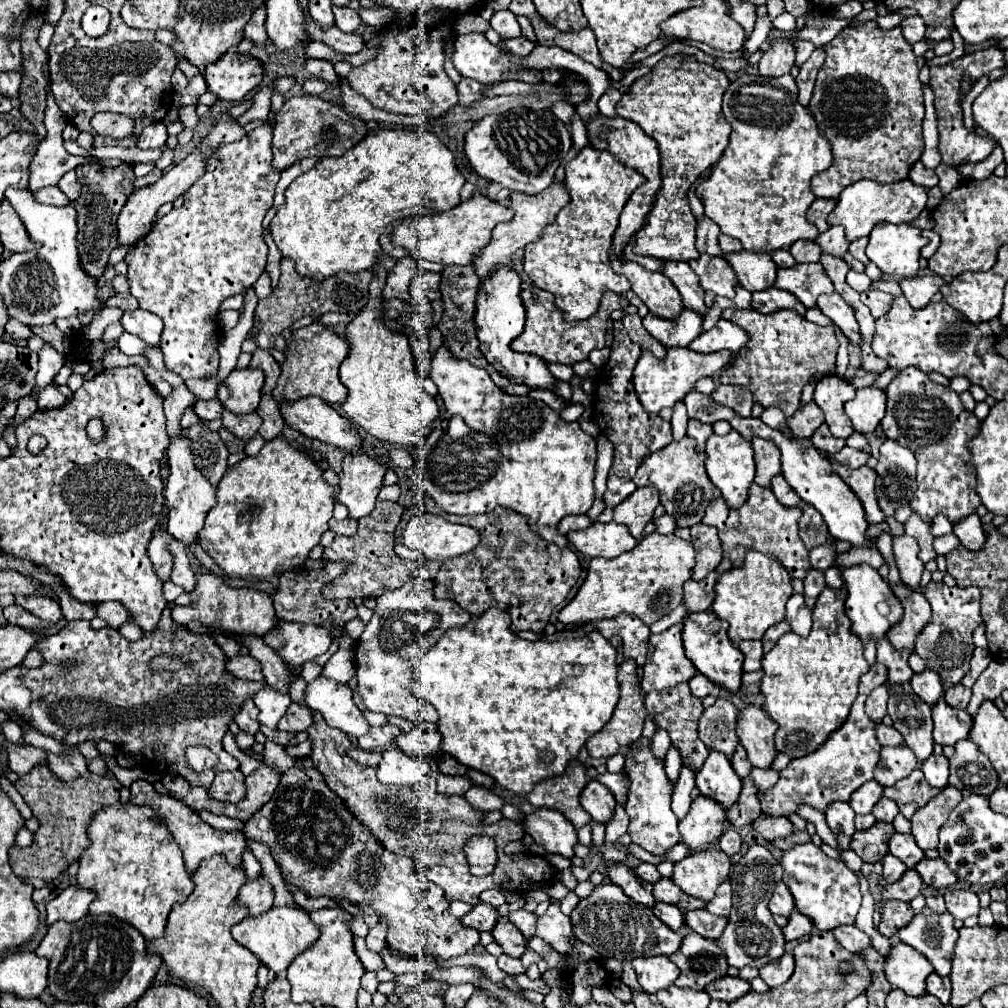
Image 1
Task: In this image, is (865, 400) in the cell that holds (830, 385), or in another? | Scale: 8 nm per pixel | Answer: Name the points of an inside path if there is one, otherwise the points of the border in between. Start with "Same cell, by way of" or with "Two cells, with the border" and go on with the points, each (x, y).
Two cells, with the border (856, 389), (856, 396), (853, 398), (853, 400), (848, 401), (844, 405), (845, 414), (851, 419), (853, 426), (856, 428), (856, 433)

